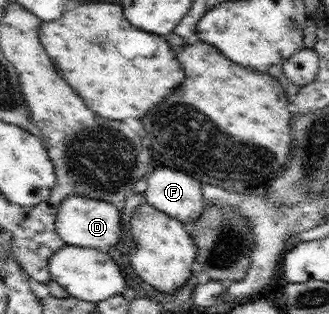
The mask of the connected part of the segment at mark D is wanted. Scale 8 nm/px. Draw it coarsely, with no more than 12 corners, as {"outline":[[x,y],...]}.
{"outline":[[76,193],[55,231],[66,245],[108,251],[123,235],[119,206]]}

